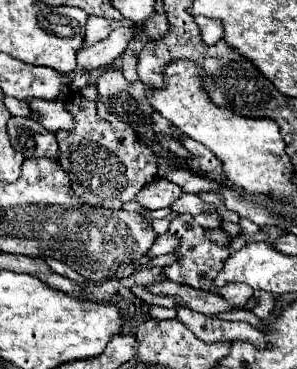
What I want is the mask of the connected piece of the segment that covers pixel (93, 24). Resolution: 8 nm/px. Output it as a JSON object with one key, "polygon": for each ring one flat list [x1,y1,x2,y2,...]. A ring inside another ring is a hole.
{"polygon":[[89,16,87,20,87,32,85,32,85,44,81,48,87,48,103,38,109,36,109,32,113,28,119,28,119,26,131,26,133,22,131,20,107,20,107,18,99,18,99,16]]}

